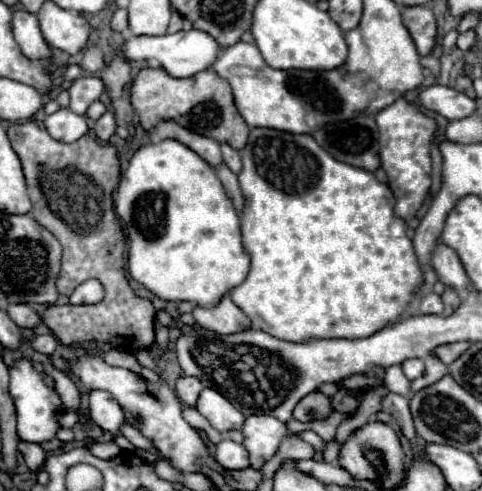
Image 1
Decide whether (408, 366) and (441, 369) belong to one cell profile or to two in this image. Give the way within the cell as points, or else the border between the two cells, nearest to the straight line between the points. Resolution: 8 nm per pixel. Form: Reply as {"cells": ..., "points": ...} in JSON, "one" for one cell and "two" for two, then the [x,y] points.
{"cells":"two","points":[[411,382],[414,379],[420,377],[420,375],[424,374],[424,358]]}

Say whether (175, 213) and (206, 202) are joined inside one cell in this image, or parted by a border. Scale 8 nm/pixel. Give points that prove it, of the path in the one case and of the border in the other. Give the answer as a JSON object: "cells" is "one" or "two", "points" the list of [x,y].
{"cells":"one","points":[[199,212]]}

